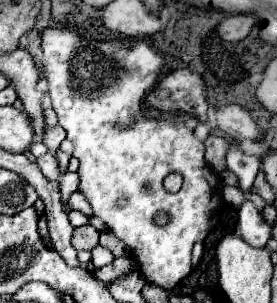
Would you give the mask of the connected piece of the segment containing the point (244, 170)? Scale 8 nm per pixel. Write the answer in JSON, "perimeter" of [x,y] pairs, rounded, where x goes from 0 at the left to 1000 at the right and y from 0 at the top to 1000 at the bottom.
{"perimeter":[[[852,465],[830,472],[830,492],[816,505],[816,558],[838,564],[859,591],[859,624],[881,644],[903,644],[910,604],[939,558],[939,525],[924,512],[881,512]]]}

